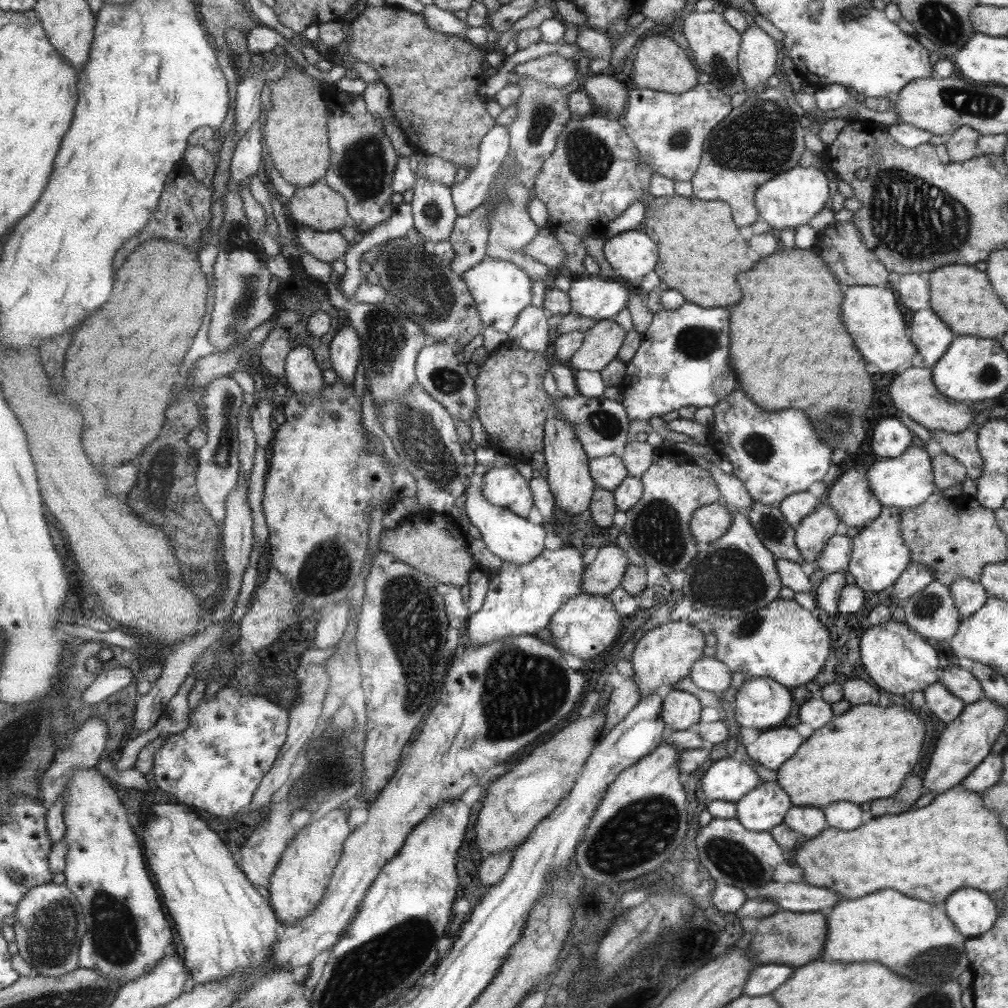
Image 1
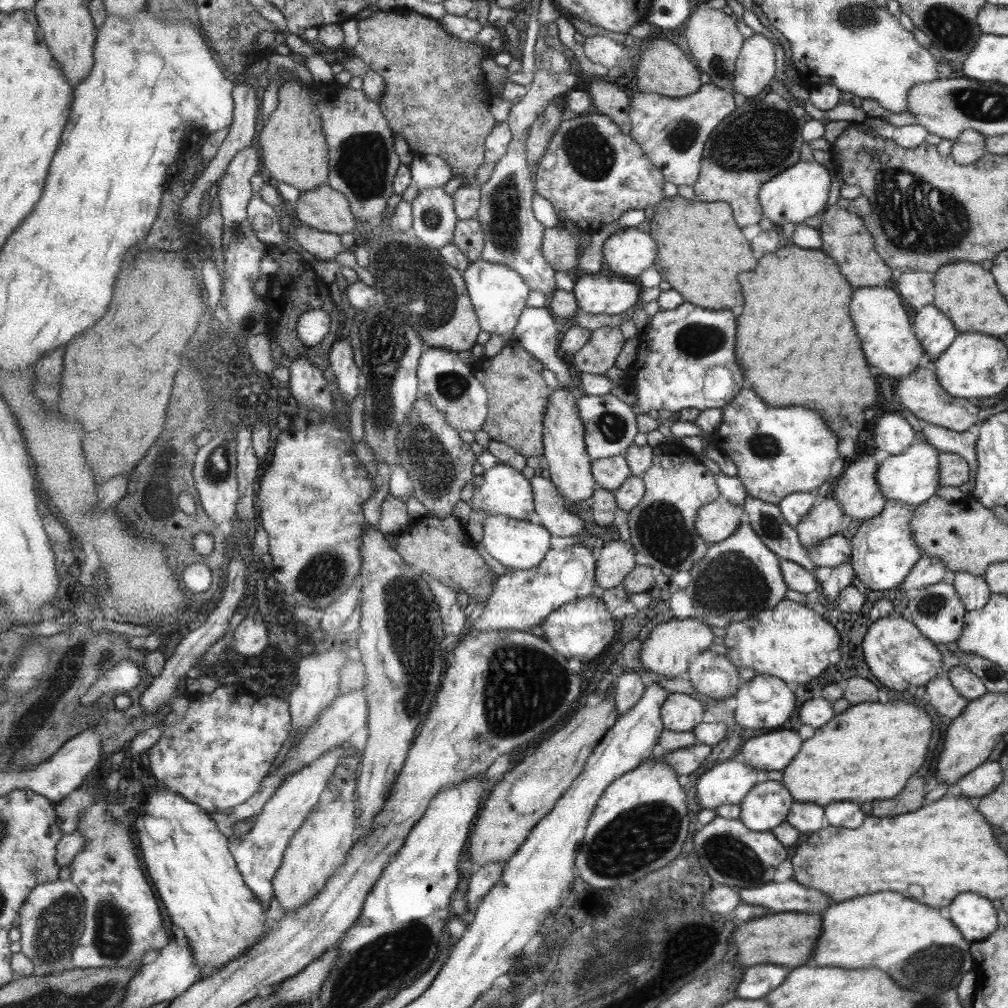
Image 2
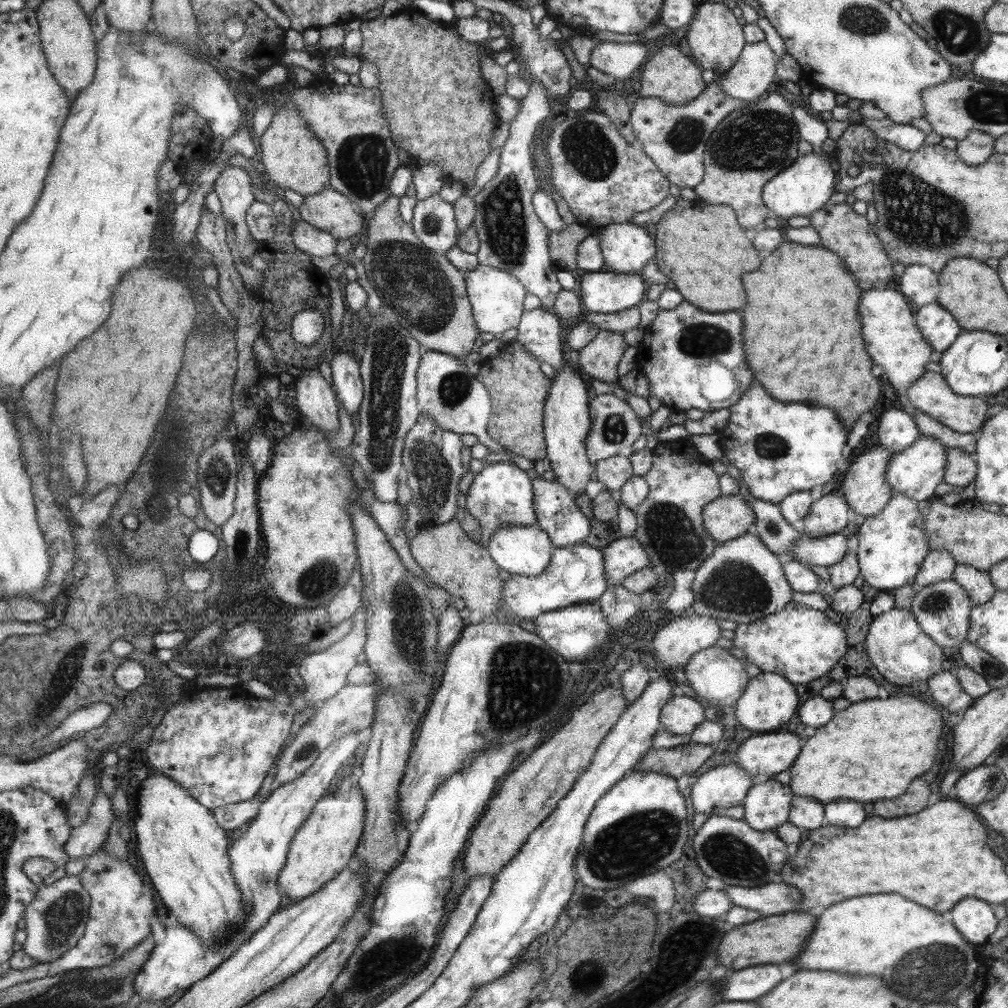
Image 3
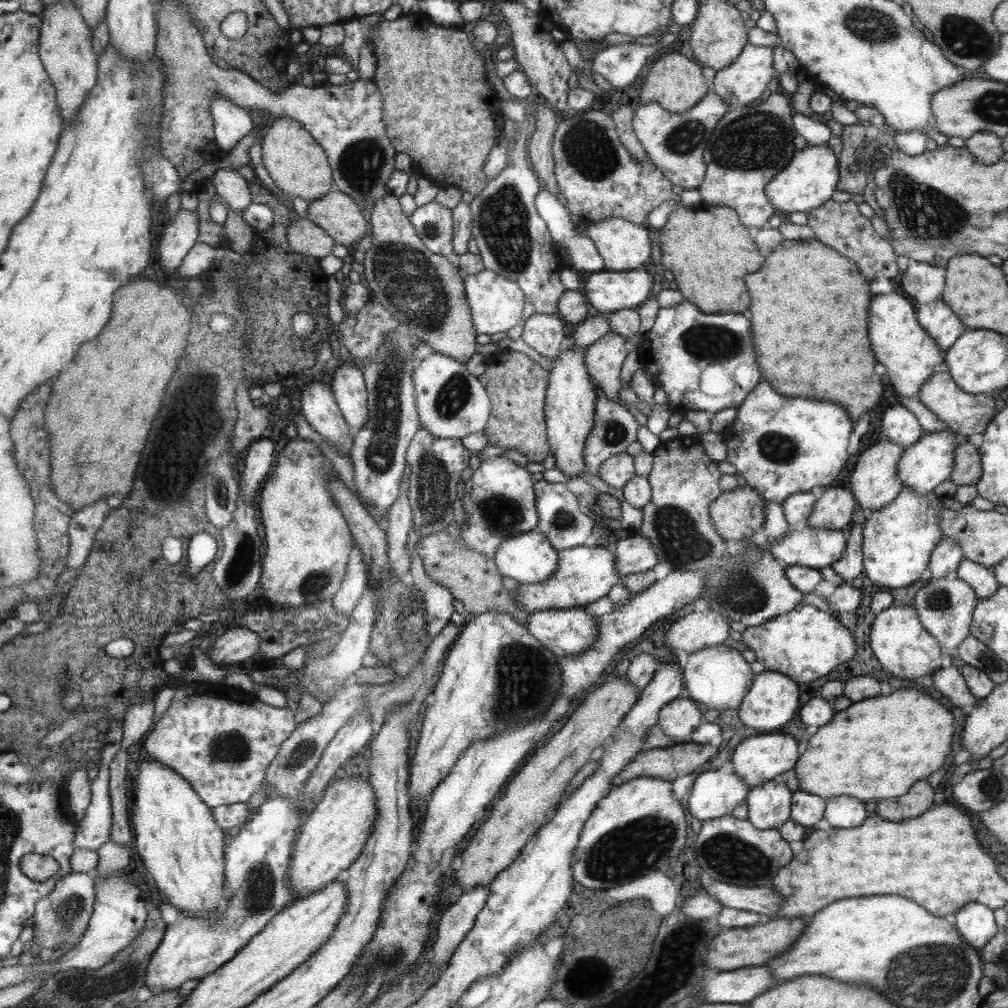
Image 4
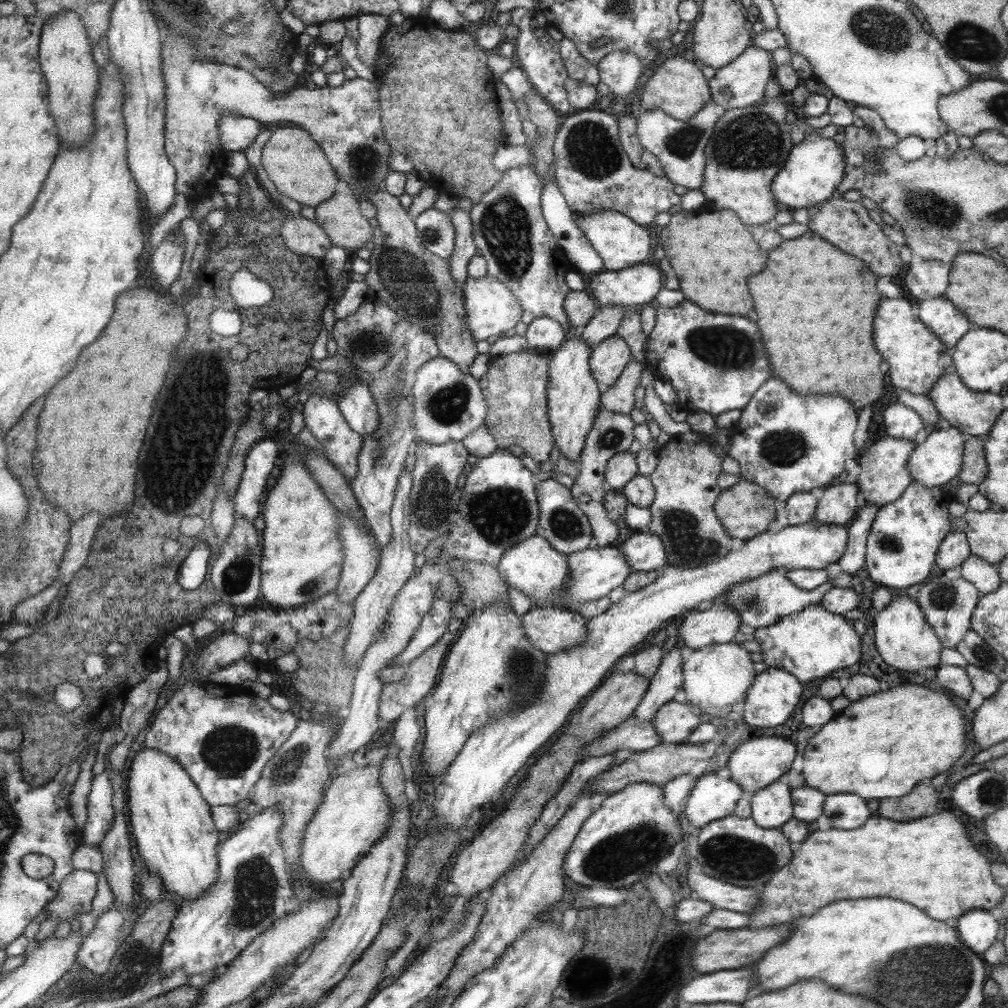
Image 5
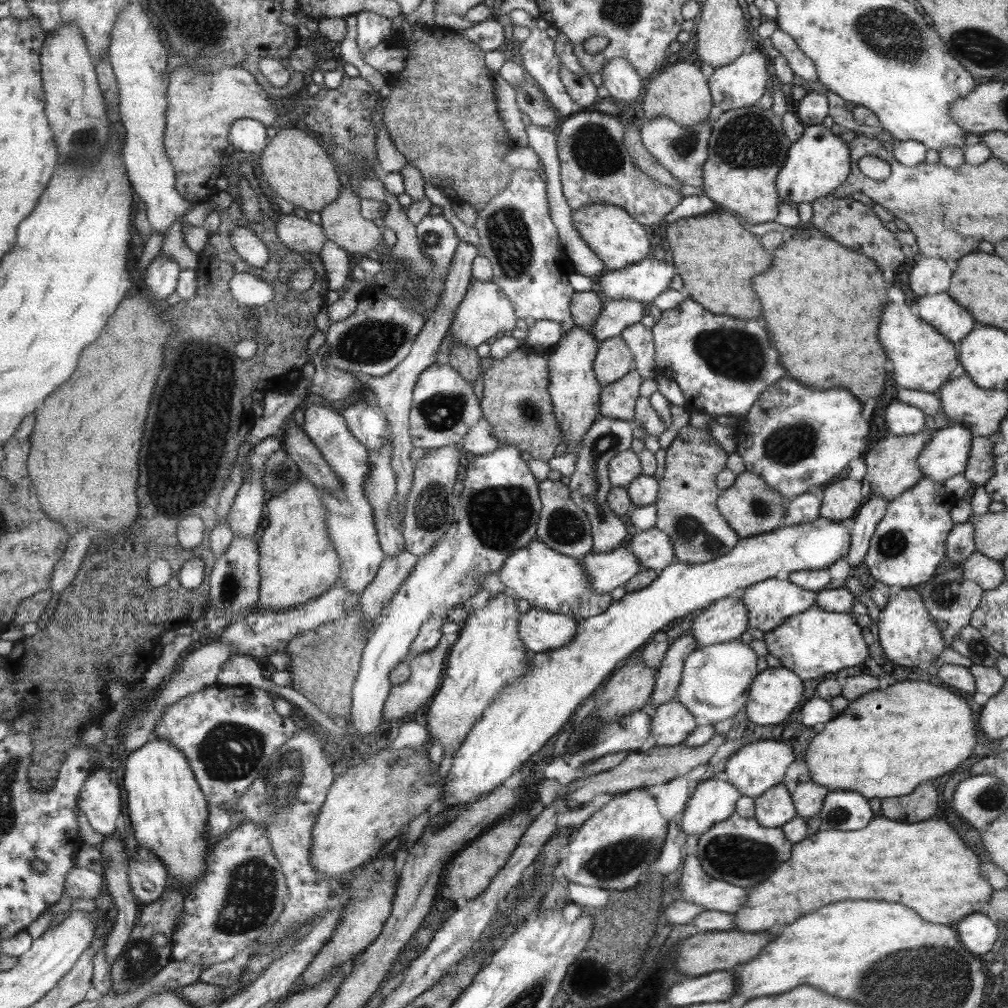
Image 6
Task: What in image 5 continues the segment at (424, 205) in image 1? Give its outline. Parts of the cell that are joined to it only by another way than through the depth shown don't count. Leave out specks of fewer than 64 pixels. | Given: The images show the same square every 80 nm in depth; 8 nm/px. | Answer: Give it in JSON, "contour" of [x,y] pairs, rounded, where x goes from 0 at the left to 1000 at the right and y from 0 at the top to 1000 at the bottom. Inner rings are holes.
{"contour":[[[428,204],[416,211],[410,220],[413,223],[413,232],[430,252],[440,257],[448,254],[451,226],[448,224],[446,211],[436,209]]]}

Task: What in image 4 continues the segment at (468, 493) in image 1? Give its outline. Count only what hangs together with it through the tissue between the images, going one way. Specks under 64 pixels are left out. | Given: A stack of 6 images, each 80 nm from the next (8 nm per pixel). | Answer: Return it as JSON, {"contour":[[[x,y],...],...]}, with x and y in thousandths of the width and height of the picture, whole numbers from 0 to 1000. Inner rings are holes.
{"contour":[[[525,526],[515,532],[500,534],[488,555],[497,571],[507,572],[514,578],[530,578],[544,575],[544,571],[552,564],[553,549],[536,527]]]}

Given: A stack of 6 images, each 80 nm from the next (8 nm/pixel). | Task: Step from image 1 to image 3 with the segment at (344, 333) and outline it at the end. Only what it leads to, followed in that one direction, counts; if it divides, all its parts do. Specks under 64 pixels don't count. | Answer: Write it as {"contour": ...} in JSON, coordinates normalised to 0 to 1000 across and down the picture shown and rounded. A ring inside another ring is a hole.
{"contour":[[[334,347],[327,357],[327,367],[334,399],[348,415],[349,410],[355,409],[360,395],[355,358],[341,348]]]}

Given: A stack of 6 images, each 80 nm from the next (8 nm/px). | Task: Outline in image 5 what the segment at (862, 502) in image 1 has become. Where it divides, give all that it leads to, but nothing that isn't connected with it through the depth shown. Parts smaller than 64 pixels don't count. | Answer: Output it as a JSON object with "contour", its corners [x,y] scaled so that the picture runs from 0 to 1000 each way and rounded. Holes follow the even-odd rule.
{"contour":[[[879,433],[869,438],[864,443],[858,447],[854,454],[851,454],[854,468],[848,476],[849,483],[854,487],[857,500],[863,500],[870,504],[881,501],[883,498],[889,497],[890,493],[904,480],[905,474],[901,471],[901,456],[906,448],[906,443],[910,440],[910,437],[894,437]]]}

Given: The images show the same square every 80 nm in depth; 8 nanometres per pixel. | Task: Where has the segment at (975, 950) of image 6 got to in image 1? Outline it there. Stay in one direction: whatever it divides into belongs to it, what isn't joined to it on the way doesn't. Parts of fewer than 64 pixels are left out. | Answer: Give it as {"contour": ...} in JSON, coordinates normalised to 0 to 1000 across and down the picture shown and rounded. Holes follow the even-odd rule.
{"contour":[[[965,881],[949,882],[938,891],[938,903],[948,922],[959,931],[977,927],[987,915],[987,897],[978,885]]]}

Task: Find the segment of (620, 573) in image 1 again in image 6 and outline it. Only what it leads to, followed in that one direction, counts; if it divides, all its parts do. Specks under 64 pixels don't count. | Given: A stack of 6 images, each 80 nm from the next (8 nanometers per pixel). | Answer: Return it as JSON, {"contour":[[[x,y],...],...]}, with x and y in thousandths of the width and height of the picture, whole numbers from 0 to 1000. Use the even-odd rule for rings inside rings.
{"contour":[[[649,523],[632,528],[621,544],[634,555],[636,564],[655,566],[668,558],[668,553],[670,553],[666,534]]]}

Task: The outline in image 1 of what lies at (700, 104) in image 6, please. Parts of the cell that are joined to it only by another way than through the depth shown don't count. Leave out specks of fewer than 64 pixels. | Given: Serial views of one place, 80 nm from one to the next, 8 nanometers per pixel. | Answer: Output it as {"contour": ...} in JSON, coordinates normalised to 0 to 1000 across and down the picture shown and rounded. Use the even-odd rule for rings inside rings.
{"contour":[[[641,34],[635,38],[628,60],[628,81],[632,87],[674,93],[691,83],[691,69],[680,52],[668,40],[656,35]]]}

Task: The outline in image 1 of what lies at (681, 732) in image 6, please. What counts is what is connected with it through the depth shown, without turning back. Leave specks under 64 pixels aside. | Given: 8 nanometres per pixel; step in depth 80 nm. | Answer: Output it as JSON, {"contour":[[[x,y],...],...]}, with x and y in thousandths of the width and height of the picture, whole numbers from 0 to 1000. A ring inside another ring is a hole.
{"contour":[[[666,684],[658,693],[656,712],[662,722],[680,724],[692,717],[695,699],[691,692],[680,686]]]}

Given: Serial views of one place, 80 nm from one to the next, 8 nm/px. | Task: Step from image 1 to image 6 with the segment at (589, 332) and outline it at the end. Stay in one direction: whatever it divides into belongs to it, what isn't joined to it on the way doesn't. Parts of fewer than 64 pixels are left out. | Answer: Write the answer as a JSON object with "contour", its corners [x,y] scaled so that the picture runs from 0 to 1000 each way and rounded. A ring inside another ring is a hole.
{"contour":[[[612,332],[594,340],[587,367],[591,372],[591,378],[596,384],[600,384],[620,373],[626,367],[627,359],[627,348],[619,336]]]}

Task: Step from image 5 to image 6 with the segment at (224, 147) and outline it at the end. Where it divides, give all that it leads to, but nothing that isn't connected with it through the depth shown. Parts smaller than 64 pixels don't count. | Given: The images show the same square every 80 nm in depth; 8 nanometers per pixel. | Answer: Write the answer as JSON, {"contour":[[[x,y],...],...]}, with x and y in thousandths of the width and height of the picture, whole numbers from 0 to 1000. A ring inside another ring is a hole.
{"contour":[[[238,118],[231,121],[226,129],[226,142],[232,149],[244,151],[246,155],[257,152],[265,145],[264,126],[251,118]]]}

